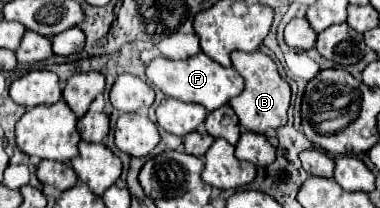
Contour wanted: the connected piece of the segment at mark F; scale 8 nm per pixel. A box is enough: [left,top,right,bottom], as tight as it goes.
[146,52,244,112]

